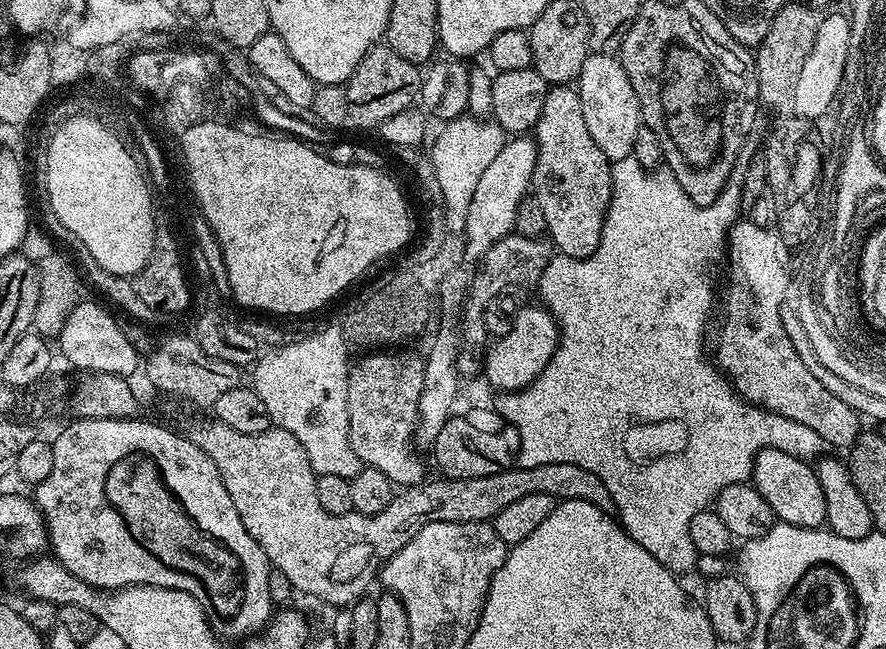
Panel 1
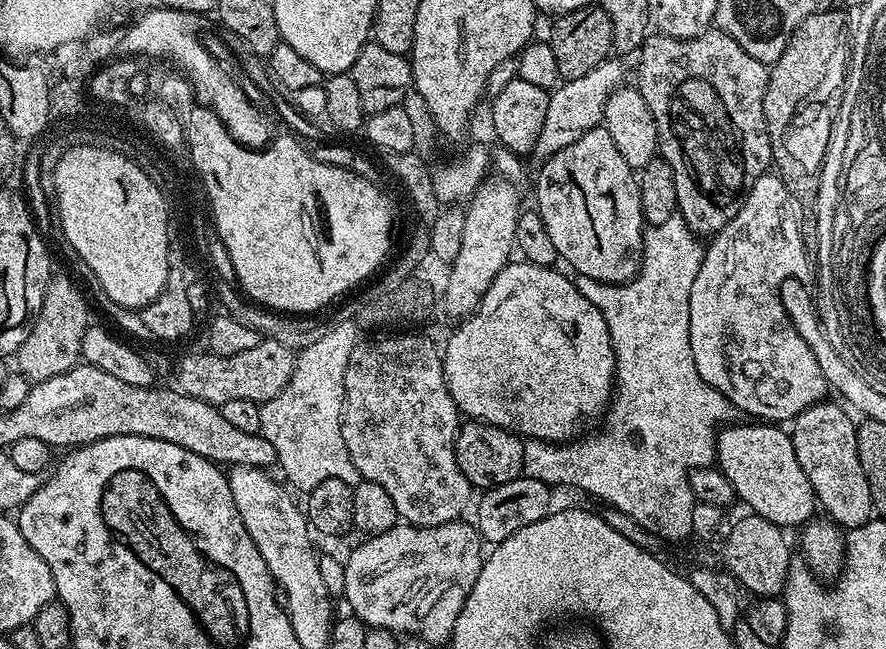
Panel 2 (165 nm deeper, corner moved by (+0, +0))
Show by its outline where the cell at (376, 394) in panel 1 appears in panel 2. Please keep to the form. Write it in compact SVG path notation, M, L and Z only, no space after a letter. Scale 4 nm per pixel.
M397 331L391 336L378 336L375 338L361 339L354 346L350 354L350 362L346 362L346 382L344 383L344 419L340 421L342 426L342 438L346 442L346 450L350 450L350 458L354 466L360 472L363 479L370 482L378 482L378 486L386 489L386 494L394 498L396 515L405 524L415 524L418 528L429 528L430 526L442 526L451 520L461 519L465 515L464 507L469 504L474 496L472 483L462 474L458 466L456 457L456 434L462 423L461 417L456 411L454 398L450 398L446 378L444 377L444 361L442 359L441 349L436 348L436 344L428 336L419 336L416 332Z

